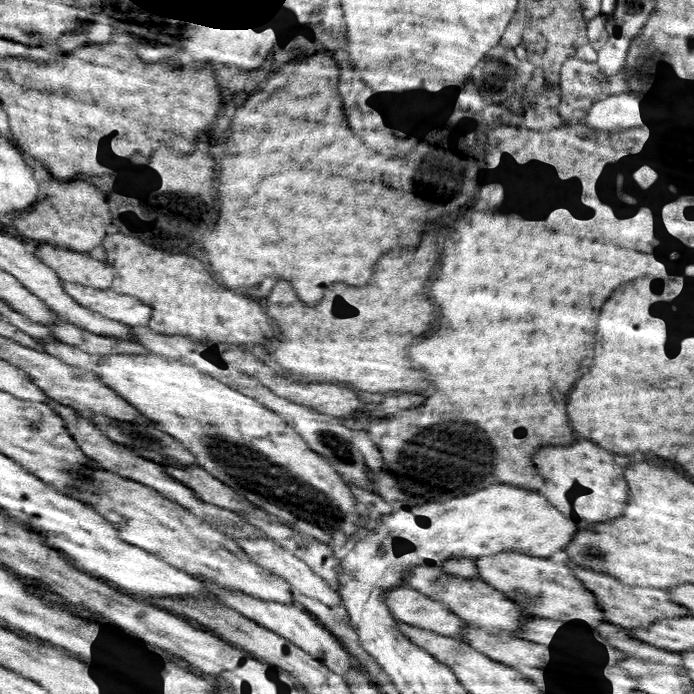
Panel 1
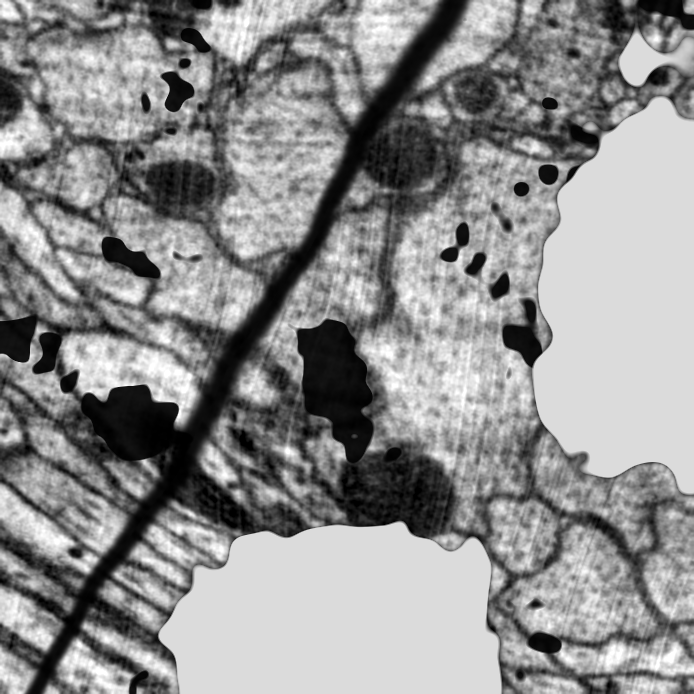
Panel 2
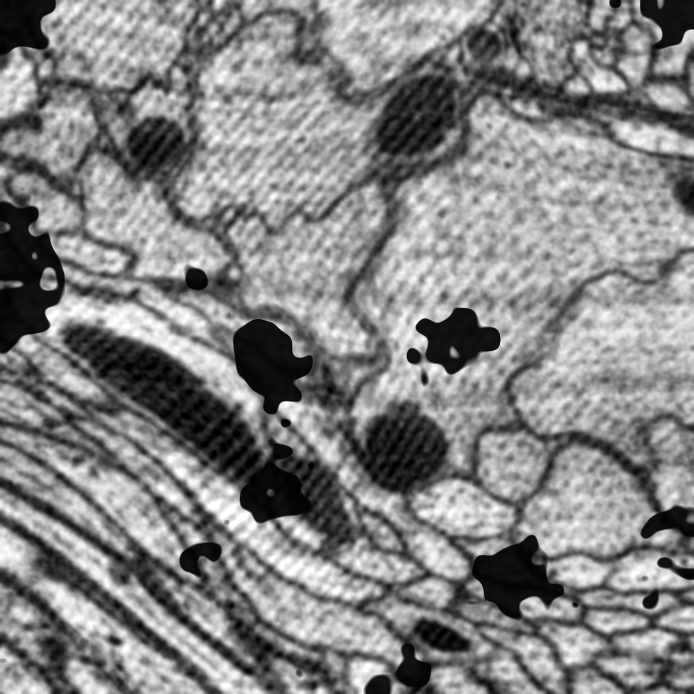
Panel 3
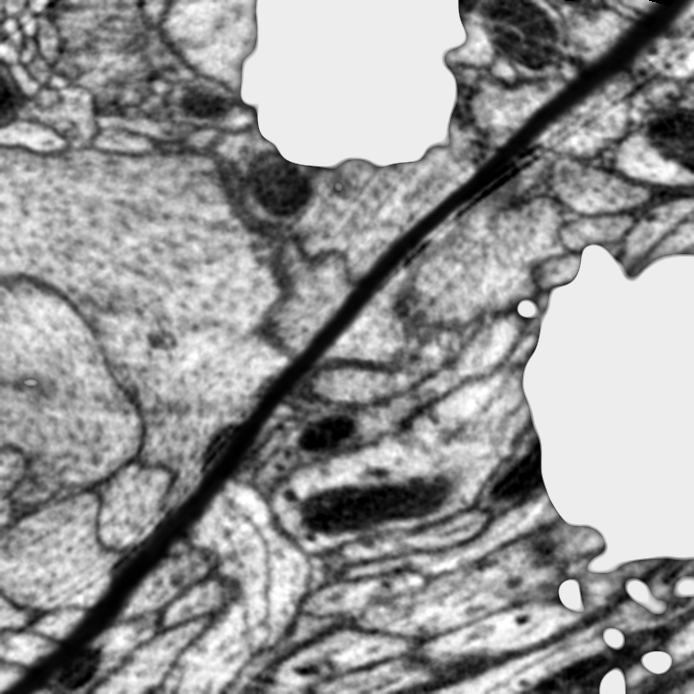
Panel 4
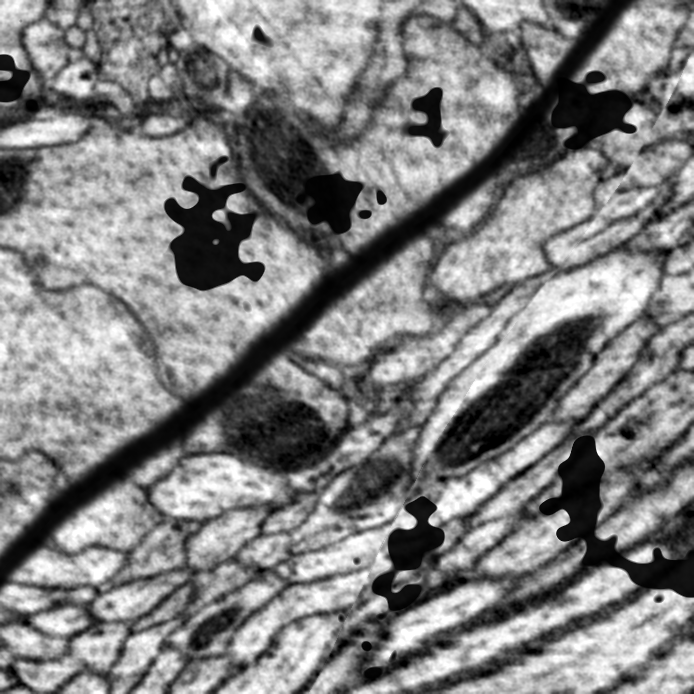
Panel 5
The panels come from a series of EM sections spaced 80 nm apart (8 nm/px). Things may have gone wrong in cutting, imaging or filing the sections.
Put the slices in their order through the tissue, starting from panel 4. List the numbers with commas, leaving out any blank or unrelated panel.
4, 1, 2, 5, 3

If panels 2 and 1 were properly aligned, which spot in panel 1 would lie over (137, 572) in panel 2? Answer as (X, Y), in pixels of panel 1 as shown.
(228, 580)

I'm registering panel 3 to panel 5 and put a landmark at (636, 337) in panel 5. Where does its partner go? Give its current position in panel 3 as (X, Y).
(47, 359)

